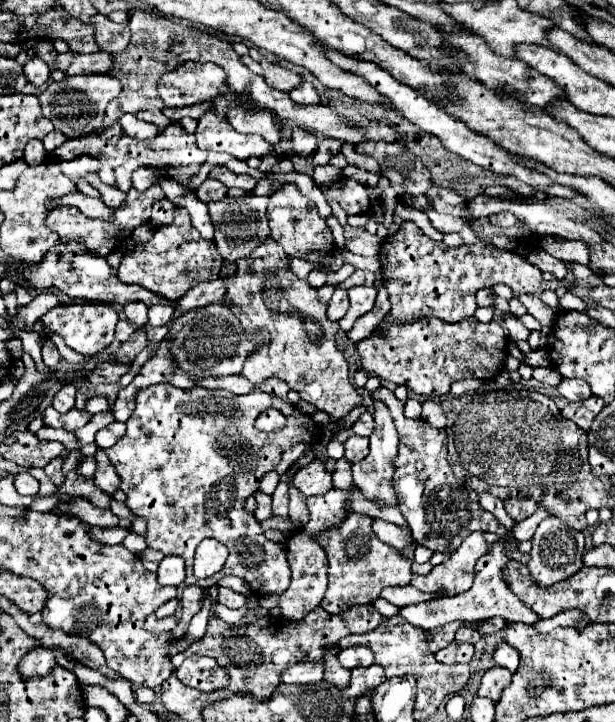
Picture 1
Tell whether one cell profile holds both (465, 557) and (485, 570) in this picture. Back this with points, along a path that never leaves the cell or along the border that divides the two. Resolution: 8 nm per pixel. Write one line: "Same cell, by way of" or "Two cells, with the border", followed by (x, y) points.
Two cells, with the border (441, 594), (453, 596), (468, 591), (472, 587), (475, 578), (477, 561), (489, 552), (490, 545)

